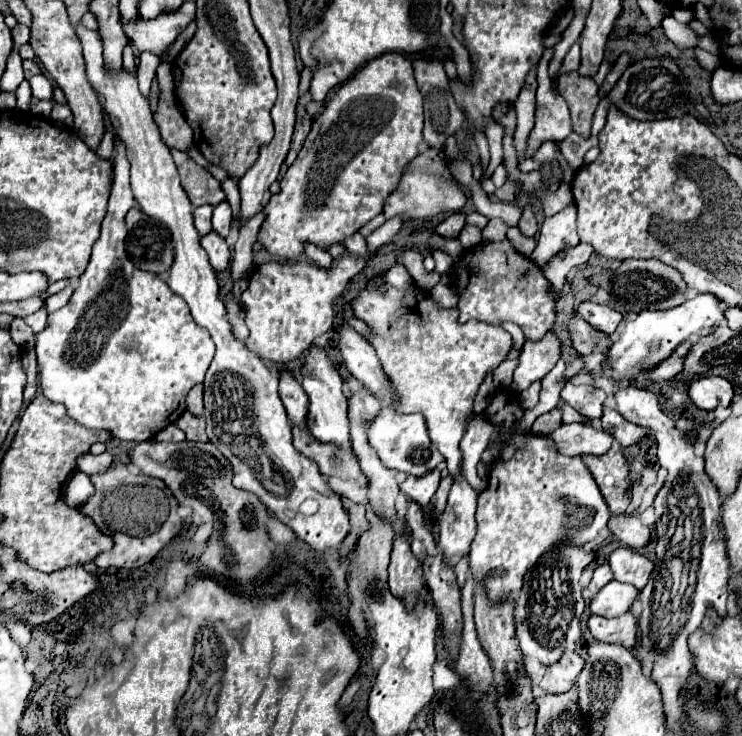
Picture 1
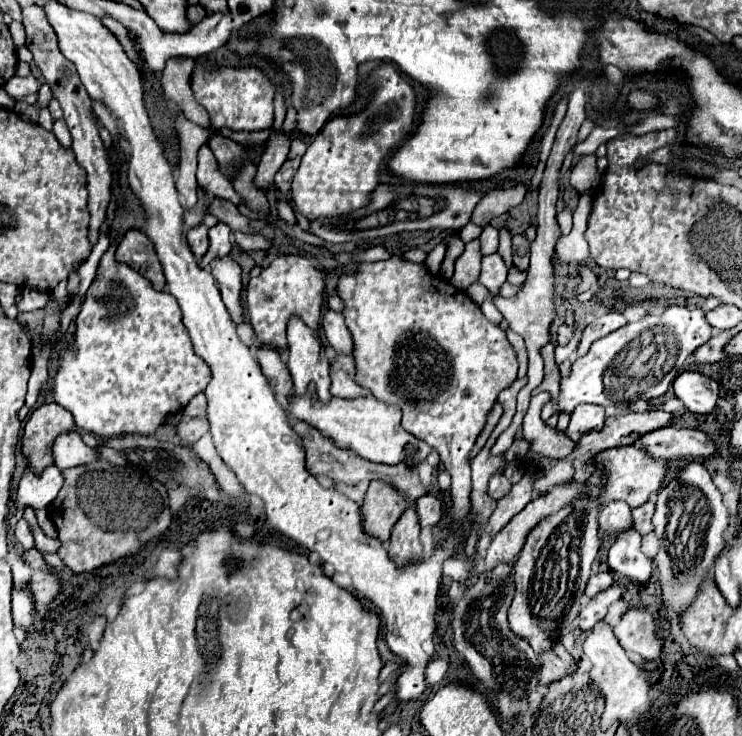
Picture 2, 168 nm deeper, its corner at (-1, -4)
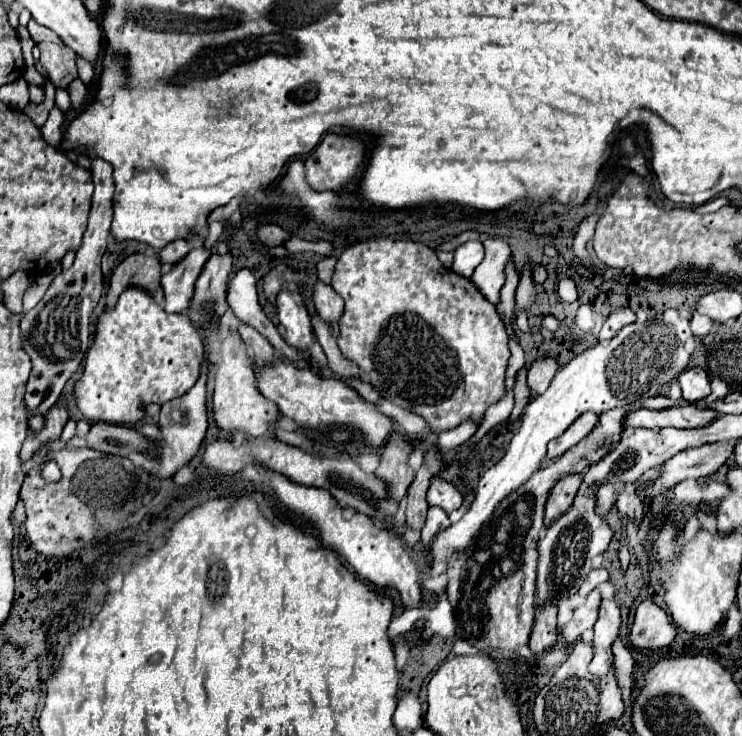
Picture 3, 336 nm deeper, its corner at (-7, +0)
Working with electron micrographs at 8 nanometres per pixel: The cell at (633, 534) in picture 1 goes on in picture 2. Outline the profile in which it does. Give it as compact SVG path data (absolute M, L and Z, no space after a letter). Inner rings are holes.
M609 502L609 506L605 506L605 510L599 512L599 528L611 536L631 530L633 528L631 508L625 506L625 502Z

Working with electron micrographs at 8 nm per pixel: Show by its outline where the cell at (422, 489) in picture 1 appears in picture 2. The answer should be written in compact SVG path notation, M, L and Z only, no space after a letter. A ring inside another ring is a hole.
M427 492L425 496L417 498L413 506L421 520L421 526L435 526L441 520L441 502L433 492Z

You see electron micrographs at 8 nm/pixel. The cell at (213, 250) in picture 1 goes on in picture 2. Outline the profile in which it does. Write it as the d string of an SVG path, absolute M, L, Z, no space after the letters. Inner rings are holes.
M229 256L227 258L213 258L211 272L217 280L223 302L225 302L233 322L235 324L245 322L245 314L243 314L241 300L239 300L239 294L241 294L241 268L239 268L239 264L235 260L231 260Z

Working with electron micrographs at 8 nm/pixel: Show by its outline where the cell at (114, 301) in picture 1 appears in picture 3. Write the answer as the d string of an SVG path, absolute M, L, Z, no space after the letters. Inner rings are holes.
M127 290L119 296L119 302L111 314L101 314L95 326L95 342L89 348L85 372L75 386L75 402L89 422L137 422L145 416L141 402L157 402L159 406L183 396L199 378L199 362L203 360L203 340L195 328L191 328L191 320L187 312L183 314L167 314L161 306L151 302L149 294L141 290Z

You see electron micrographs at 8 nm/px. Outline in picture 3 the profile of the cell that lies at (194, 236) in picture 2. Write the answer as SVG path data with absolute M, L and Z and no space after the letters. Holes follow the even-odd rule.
M203 246L189 252L179 264L175 264L169 274L161 278L161 288L165 292L165 308L167 312L183 312L189 308L193 298L193 284L199 278L205 262L211 252Z

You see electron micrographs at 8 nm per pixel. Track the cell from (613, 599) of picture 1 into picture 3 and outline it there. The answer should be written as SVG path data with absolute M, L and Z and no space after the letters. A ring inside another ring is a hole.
M593 590L585 598L585 602L579 608L575 608L573 618L561 628L561 638L567 644L573 644L585 630L589 630L589 628L595 626L599 602L601 602L601 594L599 594L599 590Z

